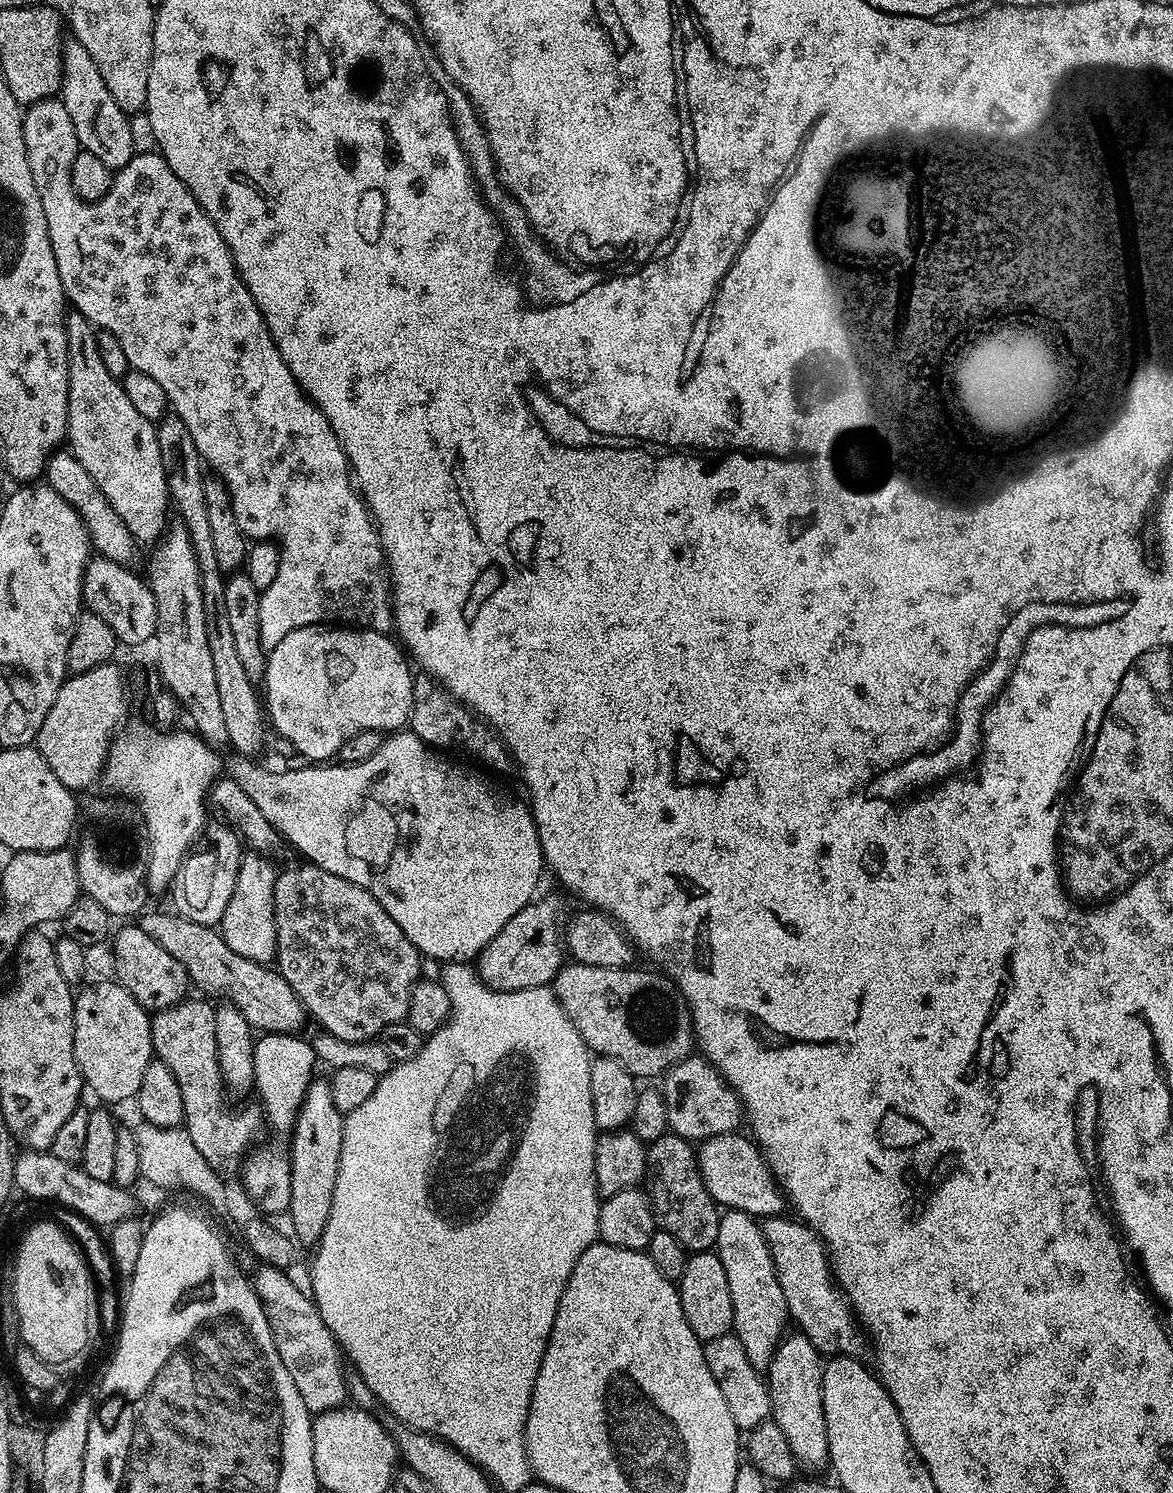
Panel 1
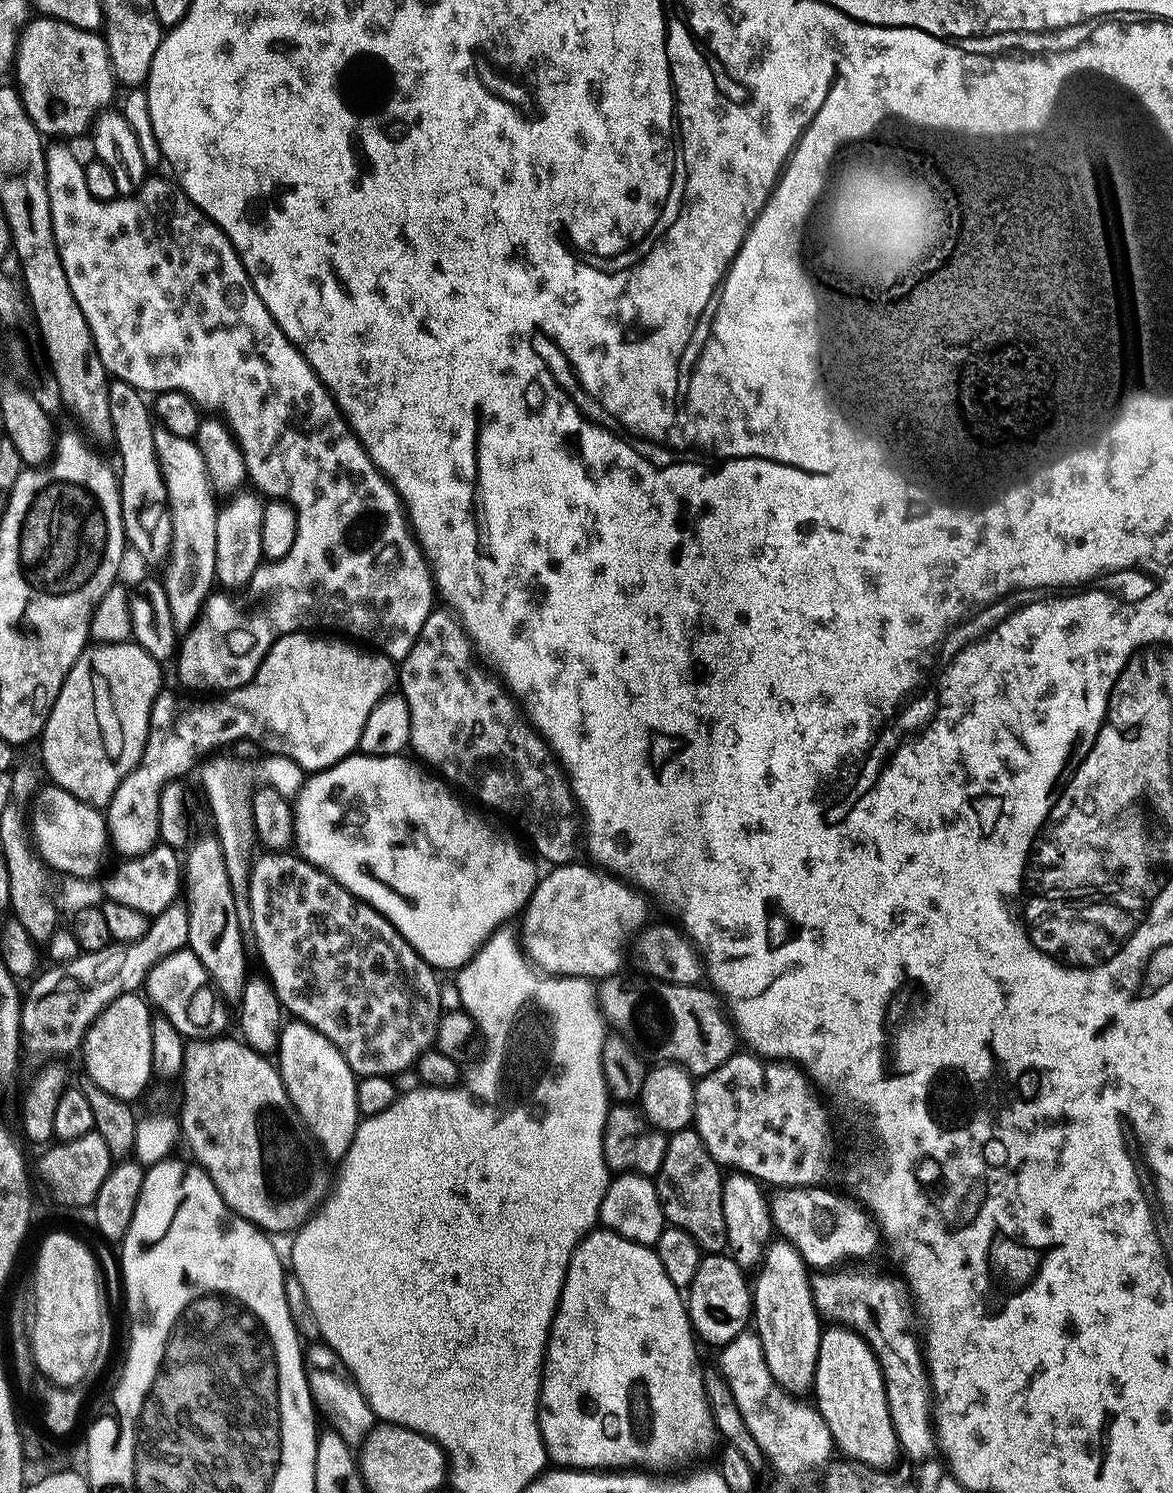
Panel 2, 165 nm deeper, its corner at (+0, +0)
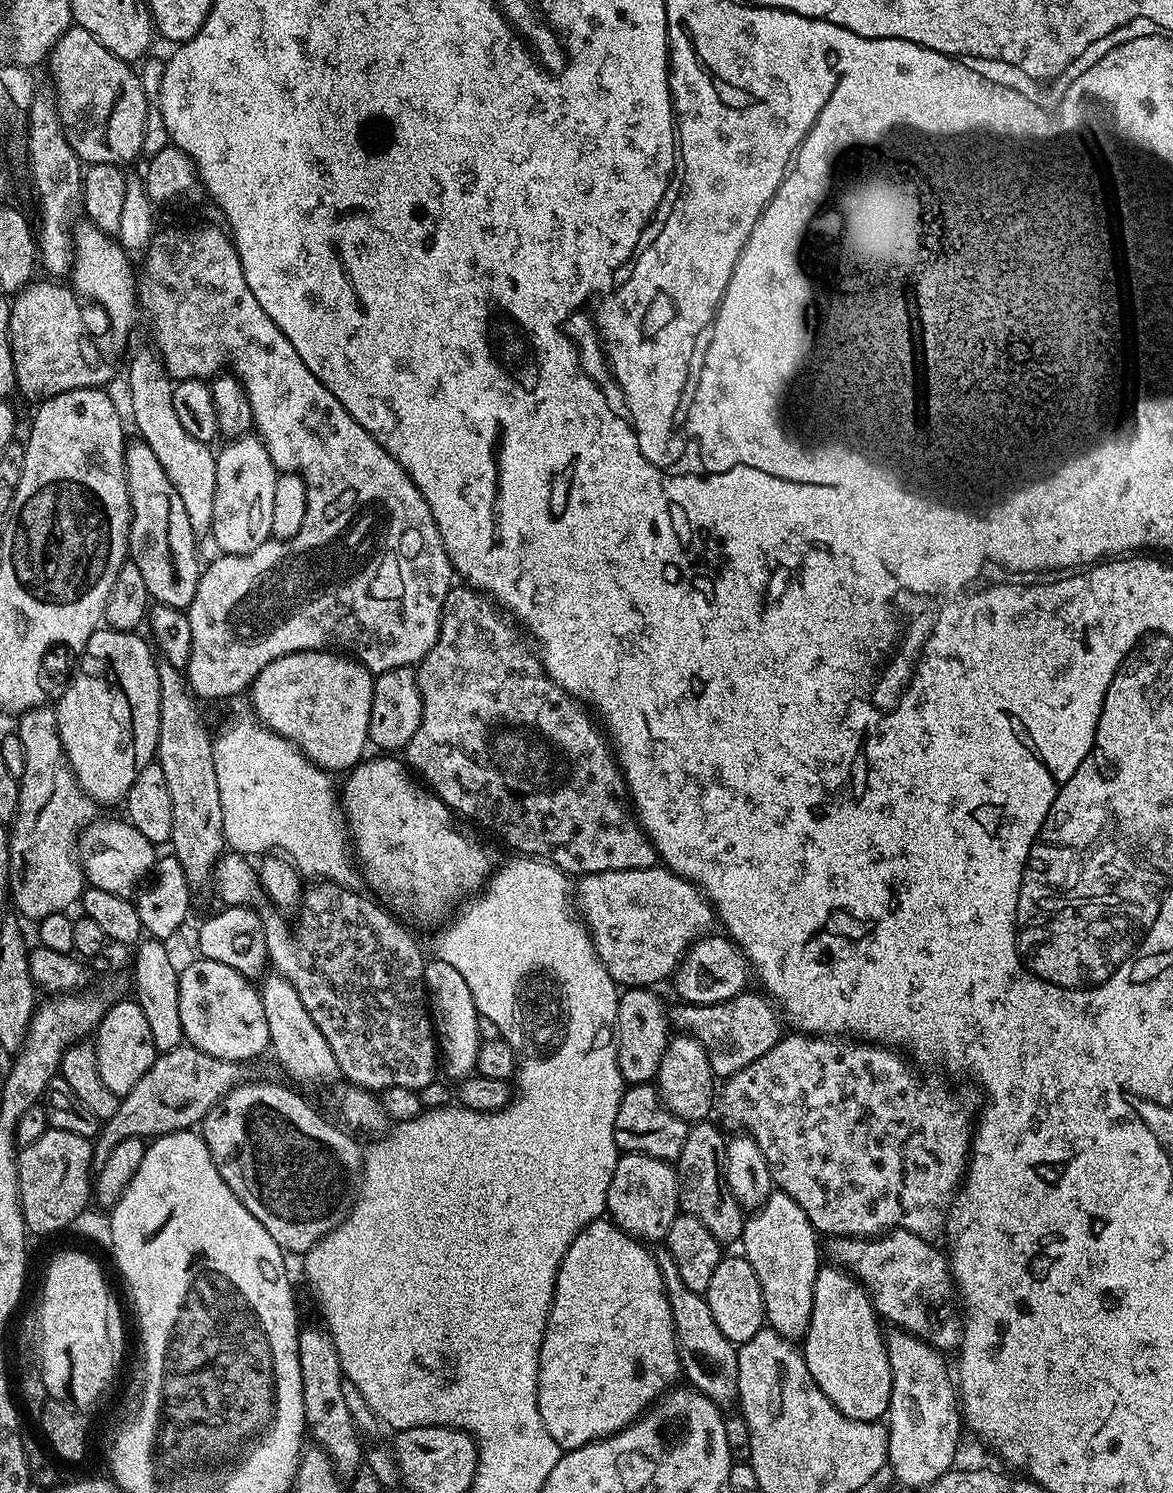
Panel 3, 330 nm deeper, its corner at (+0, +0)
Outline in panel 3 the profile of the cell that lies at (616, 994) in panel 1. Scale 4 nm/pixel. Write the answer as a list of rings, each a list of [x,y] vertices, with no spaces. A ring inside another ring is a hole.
[[[742,991],[734,998],[721,1004],[685,1004],[680,1002],[677,1003],[676,1009],[674,1007],[671,1009],[671,1027],[681,1033],[693,1036],[704,1047],[710,1058],[713,1077],[727,1078],[732,1076],[738,1070],[750,1066],[750,1062],[762,1058],[762,1054],[766,1054],[766,1050],[770,1050],[782,1039],[782,1031],[780,1032],[782,1016],[777,1005],[767,995],[761,994],[759,991],[756,991],[757,993],[752,991]]]

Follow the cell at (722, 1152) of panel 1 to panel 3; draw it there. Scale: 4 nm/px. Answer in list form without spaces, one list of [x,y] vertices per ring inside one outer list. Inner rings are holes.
[[[897,1229],[875,1238],[833,1236],[827,1241],[826,1256],[833,1265],[852,1273],[868,1292],[877,1317],[886,1319],[897,1329],[917,1336],[937,1352],[945,1354],[959,1349],[964,1333],[958,1311],[958,1293],[952,1279],[950,1260],[923,1236]]]

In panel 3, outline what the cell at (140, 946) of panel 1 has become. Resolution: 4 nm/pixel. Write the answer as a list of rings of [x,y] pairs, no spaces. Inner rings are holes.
[[[195,958],[178,972],[178,1018],[182,1018],[184,1039],[191,1047],[202,1050],[214,1058],[245,1062],[269,1051],[270,1030],[266,1026],[266,1010],[262,1010],[259,987],[238,970],[230,970],[223,962]]]

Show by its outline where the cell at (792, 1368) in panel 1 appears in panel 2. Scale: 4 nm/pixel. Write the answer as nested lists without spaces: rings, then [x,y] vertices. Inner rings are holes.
[[[777,1239],[768,1245],[755,1276],[752,1288],[754,1331],[762,1342],[766,1366],[770,1366],[770,1374],[774,1374],[774,1382],[778,1382],[778,1386],[793,1394],[804,1394],[800,1392],[807,1388],[809,1391],[816,1382],[822,1331],[820,1314],[812,1297],[810,1269],[792,1244]]]

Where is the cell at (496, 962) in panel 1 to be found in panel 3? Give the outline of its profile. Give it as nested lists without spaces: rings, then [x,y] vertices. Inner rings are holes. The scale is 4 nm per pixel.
[[[663,866],[610,870],[579,877],[574,884],[574,908],[583,920],[598,958],[608,967],[611,983],[624,988],[652,988],[669,979],[688,947],[713,931],[714,909],[703,892],[689,880]]]

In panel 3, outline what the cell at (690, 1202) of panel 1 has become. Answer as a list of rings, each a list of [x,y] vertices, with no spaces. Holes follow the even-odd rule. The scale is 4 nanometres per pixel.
[[[696,1122],[688,1129],[686,1146],[682,1146],[682,1154],[674,1162],[676,1183],[680,1185],[681,1213],[698,1218],[710,1234],[722,1246],[728,1246],[741,1239],[744,1234],[745,1209],[736,1203],[730,1194],[728,1184],[724,1181],[724,1145],[723,1136],[712,1122]]]

